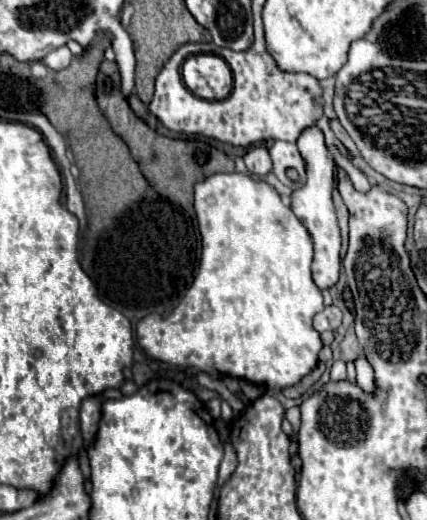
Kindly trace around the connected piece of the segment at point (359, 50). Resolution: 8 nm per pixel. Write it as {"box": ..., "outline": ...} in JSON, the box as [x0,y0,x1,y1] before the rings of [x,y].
{"box":[337,39,403,83],"outline":[[[357,39],[351,43],[349,61],[337,73],[337,83],[339,81],[349,83],[355,77],[359,77],[361,73],[371,71],[371,69],[381,69],[381,67],[395,67],[399,73],[399,69],[403,69],[403,67],[399,67],[395,63],[399,63],[399,59],[391,59],[389,55],[385,55],[377,43],[371,43],[367,39]]]}

